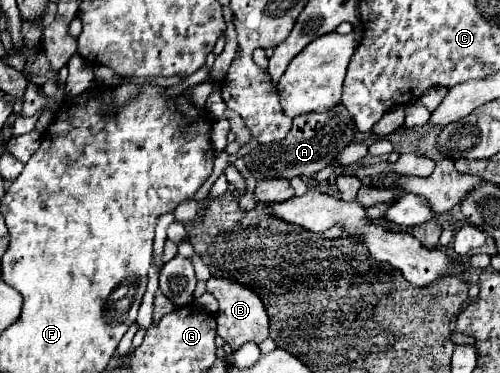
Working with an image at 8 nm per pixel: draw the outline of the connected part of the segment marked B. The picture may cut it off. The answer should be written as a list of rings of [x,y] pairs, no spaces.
[[[210,278],[208,280],[208,292],[218,300],[218,306],[220,306],[218,336],[222,336],[232,348],[238,348],[246,342],[260,344],[262,340],[268,338],[270,318],[268,318],[268,312],[266,312],[266,306],[264,306],[262,298],[252,288],[248,288],[248,286],[244,286],[236,280]]]

